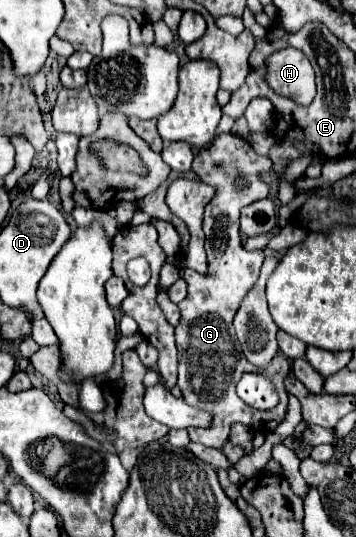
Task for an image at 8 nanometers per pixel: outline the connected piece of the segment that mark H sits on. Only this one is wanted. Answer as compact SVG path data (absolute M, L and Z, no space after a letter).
M284 48L268 58L266 80L276 94L290 98L298 106L308 106L316 94L312 64L296 48Z

